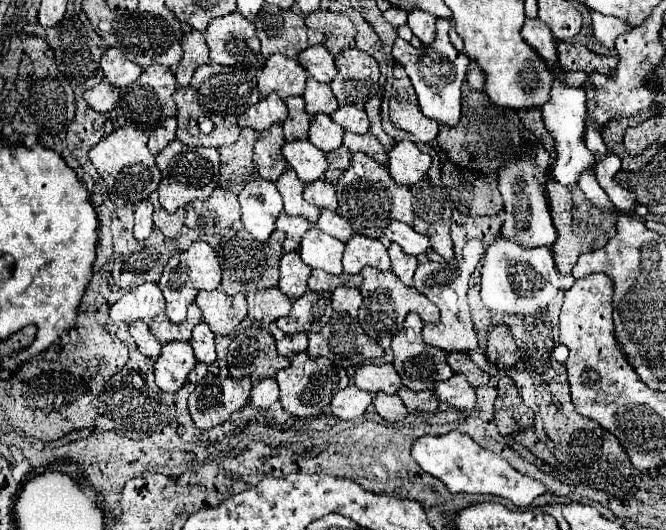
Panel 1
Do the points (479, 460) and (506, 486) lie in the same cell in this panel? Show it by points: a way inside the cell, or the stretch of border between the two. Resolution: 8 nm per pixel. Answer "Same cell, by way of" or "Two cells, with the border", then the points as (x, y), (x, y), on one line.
Same cell, by way of (492, 474)

